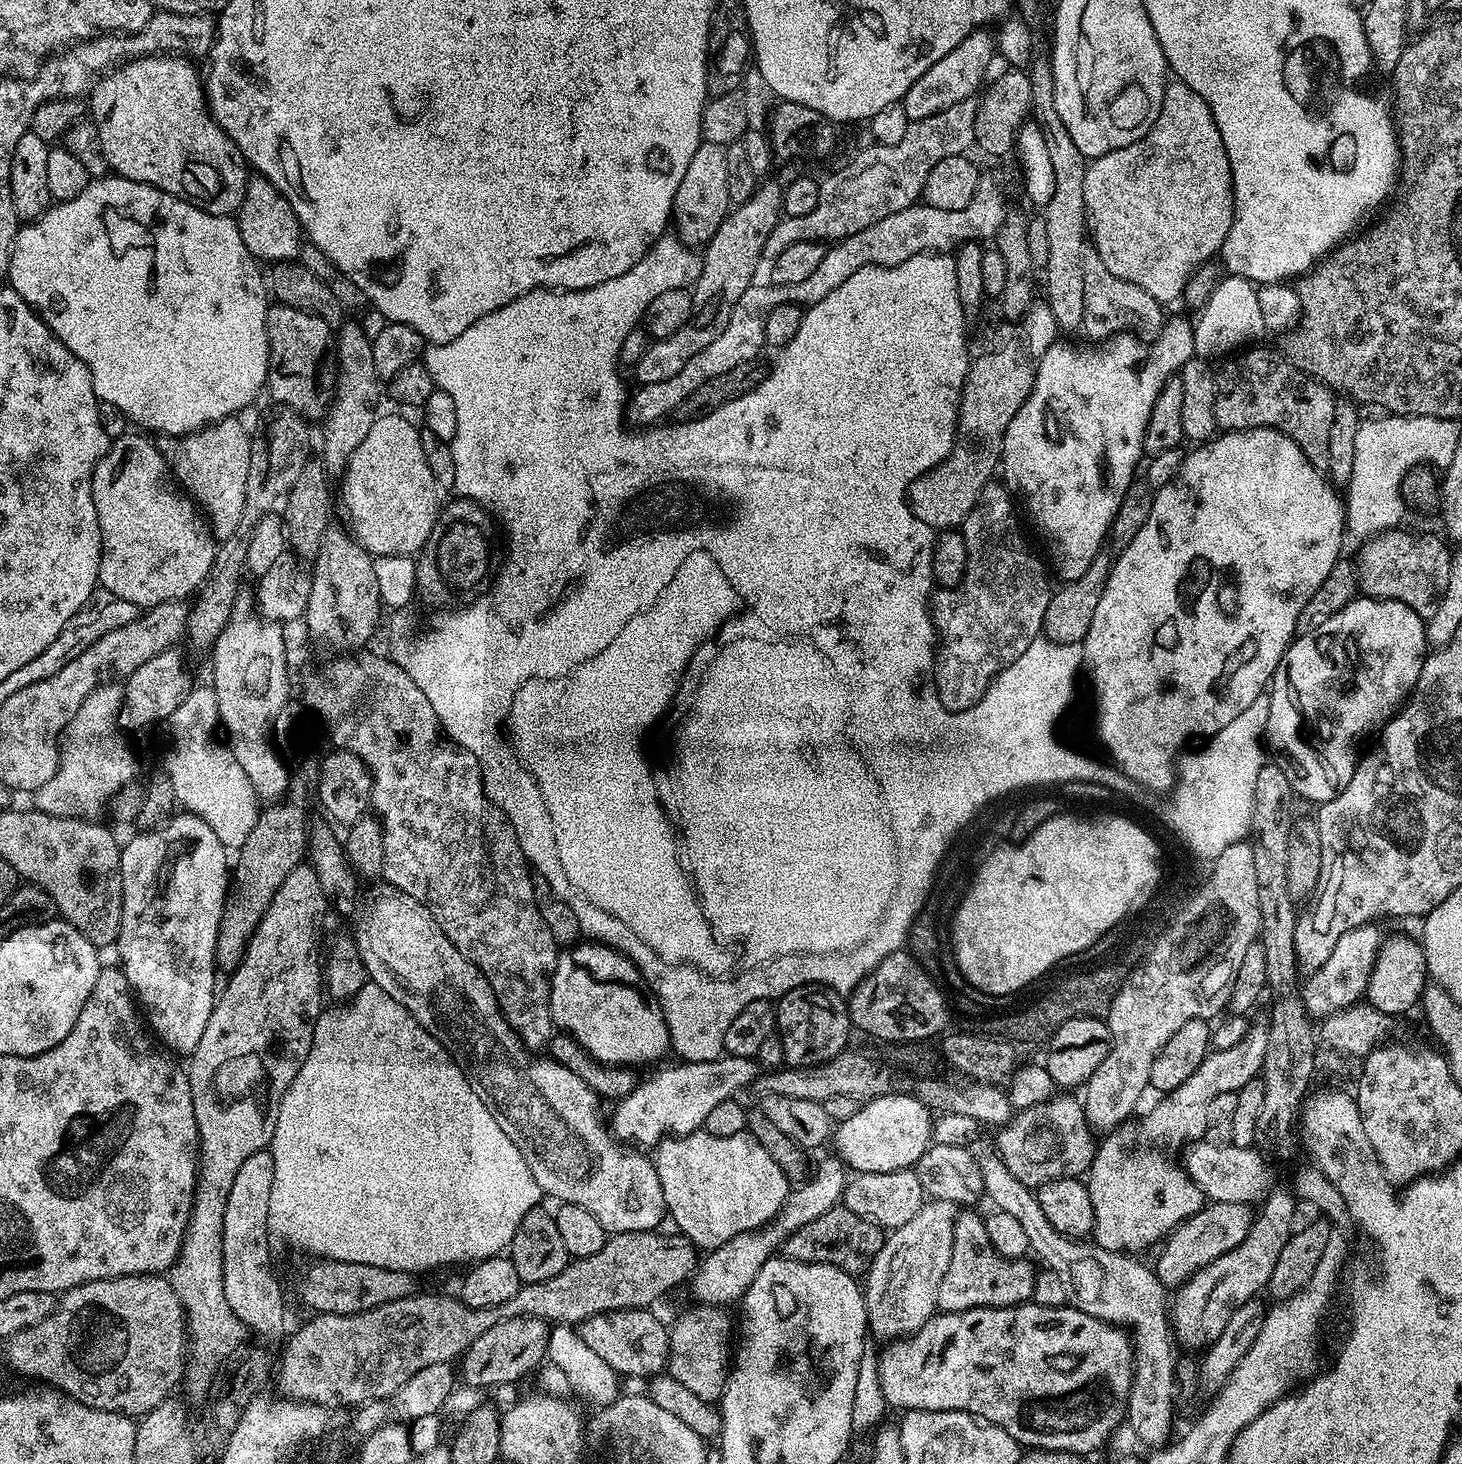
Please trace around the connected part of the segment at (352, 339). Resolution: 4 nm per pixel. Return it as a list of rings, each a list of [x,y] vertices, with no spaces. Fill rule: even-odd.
[[[341,323],[338,328],[338,335],[334,340],[334,399],[331,401],[330,407],[323,417],[324,424],[324,456],[322,463],[328,470],[343,470],[348,467],[348,460],[354,454],[354,450],[358,450],[358,446],[362,446],[362,438],[366,438],[366,434],[370,434],[370,426],[374,426],[380,404],[380,388],[382,392],[382,381],[378,376],[378,371],[374,370],[374,355],[371,353],[372,341],[368,336],[364,337],[364,332],[356,324]]]

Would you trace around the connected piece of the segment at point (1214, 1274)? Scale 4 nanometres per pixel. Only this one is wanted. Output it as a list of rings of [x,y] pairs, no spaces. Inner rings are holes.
[[[1283,1186],[1273,1188],[1259,1205],[1258,1215],[1253,1219],[1244,1241],[1234,1250],[1222,1254],[1222,1258],[1214,1258],[1214,1262],[1202,1266],[1202,1270],[1175,1289],[1170,1300],[1170,1332],[1177,1345],[1203,1349],[1214,1343],[1222,1330],[1226,1330],[1226,1322],[1230,1322],[1232,1312],[1267,1289],[1278,1254],[1282,1254],[1282,1246],[1286,1246],[1294,1231],[1292,1215],[1296,1212],[1298,1200],[1289,1189],[1288,1192]]]

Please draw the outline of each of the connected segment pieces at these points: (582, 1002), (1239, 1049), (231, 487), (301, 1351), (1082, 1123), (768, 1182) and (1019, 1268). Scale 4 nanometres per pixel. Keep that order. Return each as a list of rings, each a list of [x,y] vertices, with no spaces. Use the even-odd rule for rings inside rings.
[[[564,950],[557,955],[552,975],[550,1010],[553,1025],[577,1040],[596,1063],[605,1066],[652,1064],[669,1055],[668,1027],[657,1005],[628,984],[596,980],[595,974],[583,968],[568,952],[571,951]]]
[[[1253,1023],[1248,1029],[1246,1038],[1242,1038],[1242,1042],[1230,1046],[1230,1050],[1209,1051],[1208,1057],[1202,1062],[1202,1066],[1198,1066],[1198,1070],[1194,1070],[1194,1074],[1190,1078],[1186,1078],[1186,1082],[1182,1082],[1182,1086],[1178,1086],[1172,1092],[1163,1093],[1159,1097],[1160,1101],[1145,1114],[1145,1138],[1152,1144],[1180,1144],[1179,1146],[1187,1145],[1193,1140],[1205,1139],[1206,1114],[1210,1114],[1210,1102],[1214,1102],[1214,1098],[1218,1098],[1218,1094],[1239,1092],[1242,1086],[1246,1086],[1246,1082],[1257,1079],[1263,1073],[1267,1041],[1267,1027],[1263,1023],[1261,1025]]]
[[[236,418],[219,420],[189,436],[163,437],[158,444],[168,463],[168,471],[177,485],[202,509],[212,535],[220,542],[238,530],[242,505],[246,503],[246,470],[250,470],[253,441],[248,440],[247,430],[238,421]]]
[[[413,1294],[398,1302],[386,1302],[374,1310],[358,1314],[313,1315],[288,1340],[280,1360],[280,1388],[285,1397],[296,1402],[316,1403],[322,1407],[348,1408],[361,1406],[370,1400],[387,1401],[409,1382],[414,1374],[434,1363],[447,1364],[463,1356],[468,1349],[462,1346],[463,1300],[452,1296],[420,1296]]]
[[[1054,1094],[1048,1100],[1029,1108],[1021,1108],[1007,1124],[999,1129],[996,1136],[995,1155],[1005,1164],[1020,1183],[1031,1190],[1041,1184],[1064,1177],[1079,1177],[1092,1166],[1094,1155],[1092,1135],[1084,1116],[1084,1106],[1072,1094]]]
[[[703,1130],[690,1132],[685,1136],[669,1135],[655,1145],[654,1163],[658,1170],[658,1182],[662,1186],[667,1215],[680,1227],[677,1228],[679,1235],[700,1250],[717,1248],[738,1234],[763,1228],[776,1217],[790,1191],[790,1181],[784,1176],[778,1162],[774,1162],[765,1147],[747,1131],[730,1134],[730,1138],[718,1138]]]
[[[964,1210],[957,1215],[956,1223],[952,1225],[952,1253],[950,1266],[942,1278],[942,1286],[938,1286],[937,1309],[940,1312],[965,1312],[971,1308],[1010,1308],[1013,1304],[1022,1304],[1032,1299],[1034,1278],[1037,1269],[1032,1268],[1028,1258],[1012,1259],[1000,1256],[992,1248],[987,1238],[984,1220],[976,1217],[972,1210]]]

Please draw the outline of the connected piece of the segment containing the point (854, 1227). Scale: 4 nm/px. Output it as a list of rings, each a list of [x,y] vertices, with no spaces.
[[[839,1204],[796,1230],[784,1241],[782,1252],[787,1259],[801,1261],[804,1264],[832,1265],[856,1276],[867,1269],[885,1239],[883,1229],[869,1220],[858,1218],[852,1210]]]

